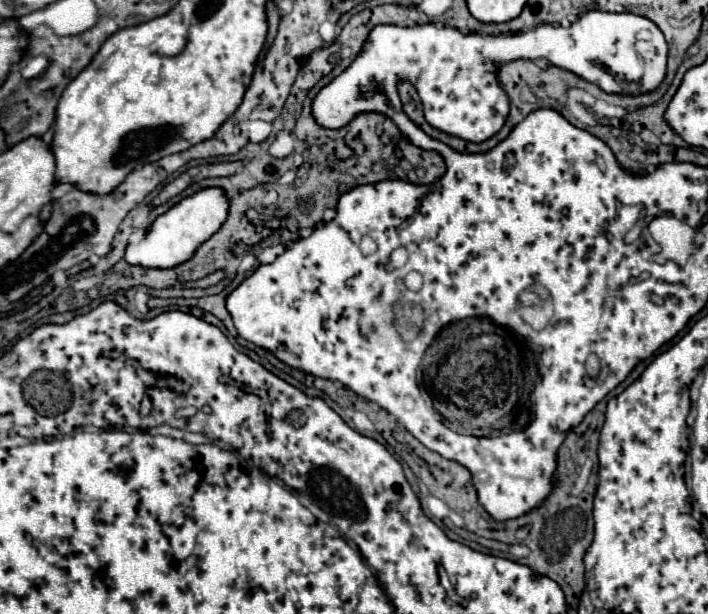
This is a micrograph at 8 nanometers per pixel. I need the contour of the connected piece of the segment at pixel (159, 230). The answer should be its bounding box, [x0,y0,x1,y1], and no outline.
[125,187,229,269]

